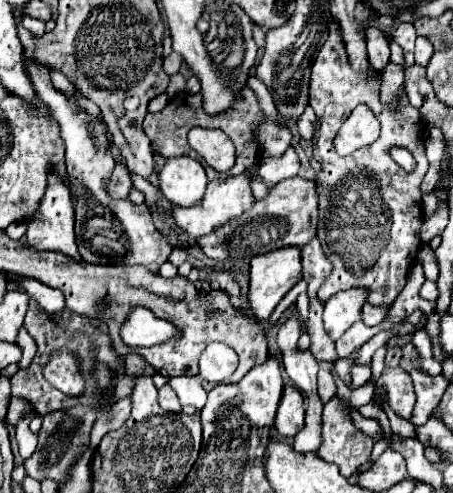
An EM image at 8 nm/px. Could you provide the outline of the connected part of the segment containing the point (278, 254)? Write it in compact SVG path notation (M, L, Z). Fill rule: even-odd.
M278 248L266 254L258 254L250 260L250 306L258 320L272 314L276 304L290 292L294 284L302 280L302 248Z

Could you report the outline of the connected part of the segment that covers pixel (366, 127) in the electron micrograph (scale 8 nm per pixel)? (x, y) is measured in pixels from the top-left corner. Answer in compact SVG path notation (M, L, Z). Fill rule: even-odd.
M360 104L342 124L334 140L334 146L340 156L348 156L360 146L372 144L374 140L376 140L376 116L370 112L370 108L366 108L366 104Z

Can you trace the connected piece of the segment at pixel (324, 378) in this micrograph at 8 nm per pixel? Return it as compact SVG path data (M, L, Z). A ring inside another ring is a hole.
M320 370L318 372L318 394L320 394L322 402L330 400L336 394L336 384L334 384L334 378L332 378L330 370Z

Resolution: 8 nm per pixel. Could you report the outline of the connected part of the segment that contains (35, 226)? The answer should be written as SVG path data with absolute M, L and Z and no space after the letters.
M50 172L48 176L48 186L38 202L38 208L30 220L26 220L28 230L26 230L26 240L28 246L36 250L58 250L62 254L70 254L70 258L80 260L78 248L76 248L76 238L74 238L74 208L72 208L72 196L68 186L60 180L56 172Z

